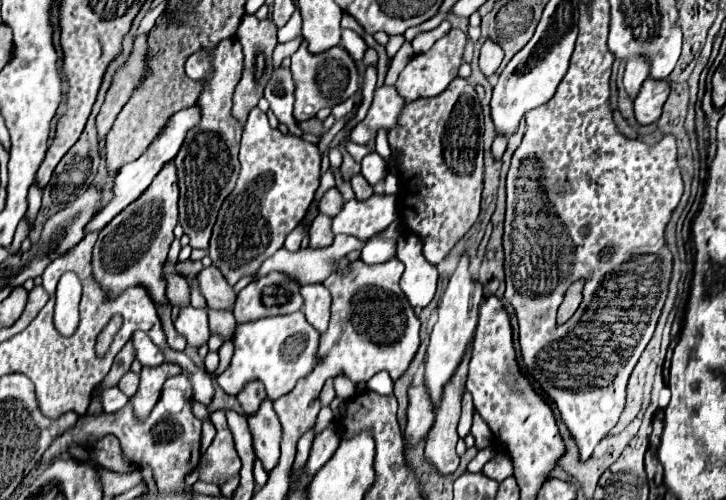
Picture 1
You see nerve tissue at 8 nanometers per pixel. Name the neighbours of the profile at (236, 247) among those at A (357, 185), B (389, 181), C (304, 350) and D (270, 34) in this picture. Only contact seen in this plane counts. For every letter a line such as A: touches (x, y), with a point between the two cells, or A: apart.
A: apart
B: apart
C: apart
D: touches (248, 114)

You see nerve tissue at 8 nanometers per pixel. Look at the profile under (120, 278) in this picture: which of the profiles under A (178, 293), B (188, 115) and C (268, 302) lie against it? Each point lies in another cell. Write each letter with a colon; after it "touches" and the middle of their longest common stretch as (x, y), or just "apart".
A: touches (166, 282)
B: touches (137, 197)
C: apart

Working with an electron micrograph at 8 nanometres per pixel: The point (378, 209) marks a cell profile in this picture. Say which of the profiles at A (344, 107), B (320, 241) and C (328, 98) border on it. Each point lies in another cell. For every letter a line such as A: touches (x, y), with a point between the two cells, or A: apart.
A: apart
B: touches (331, 227)
C: apart

